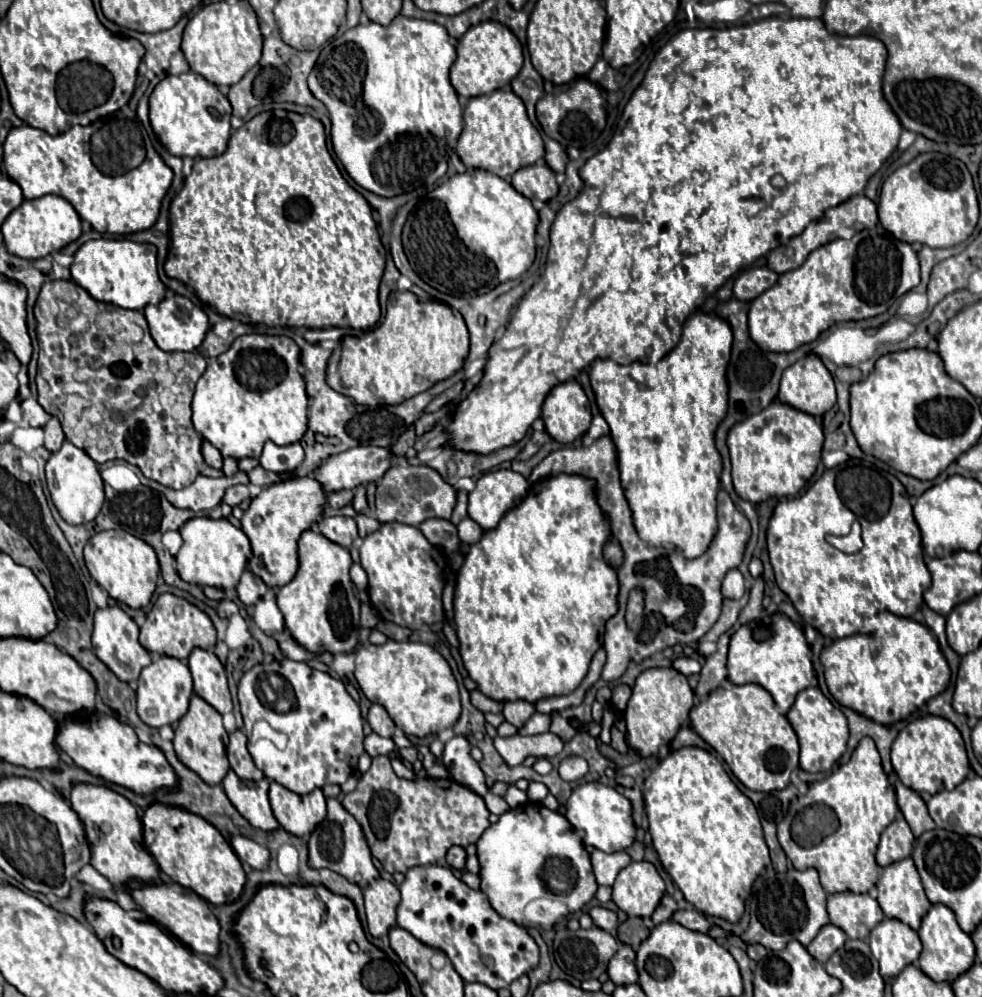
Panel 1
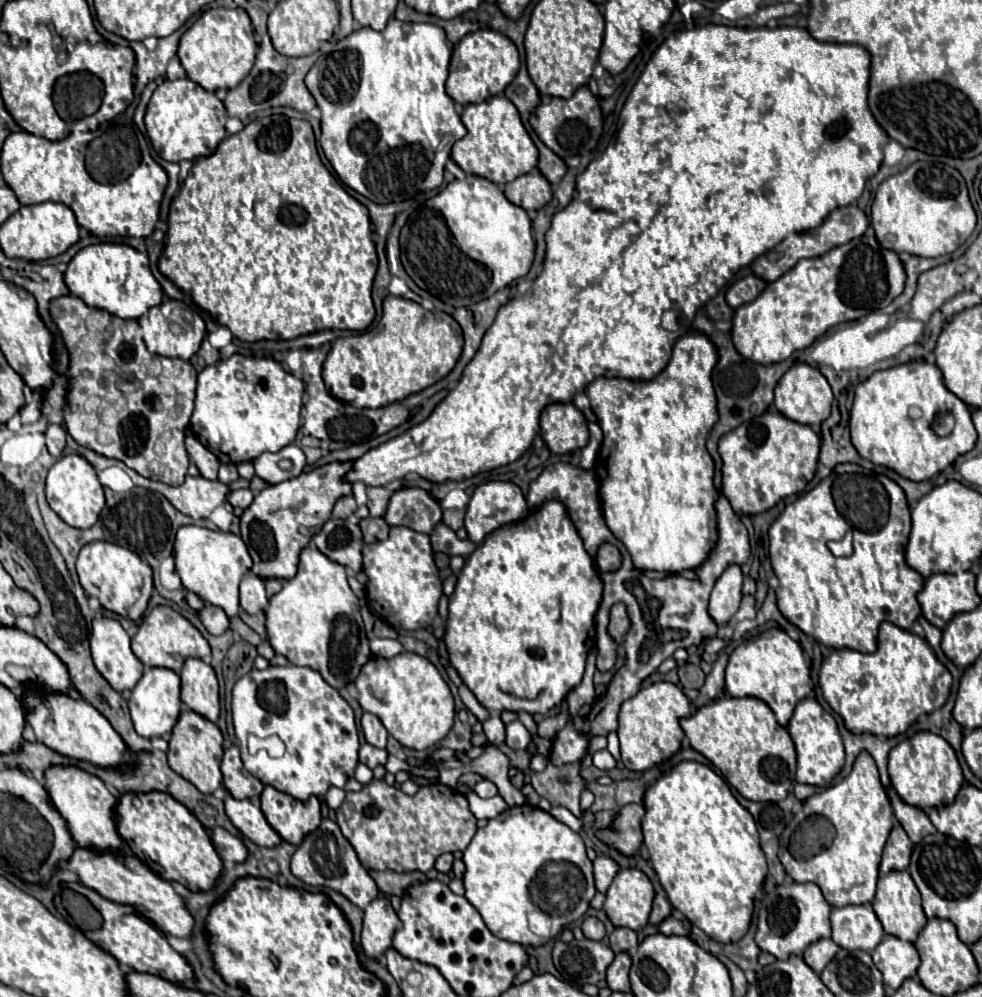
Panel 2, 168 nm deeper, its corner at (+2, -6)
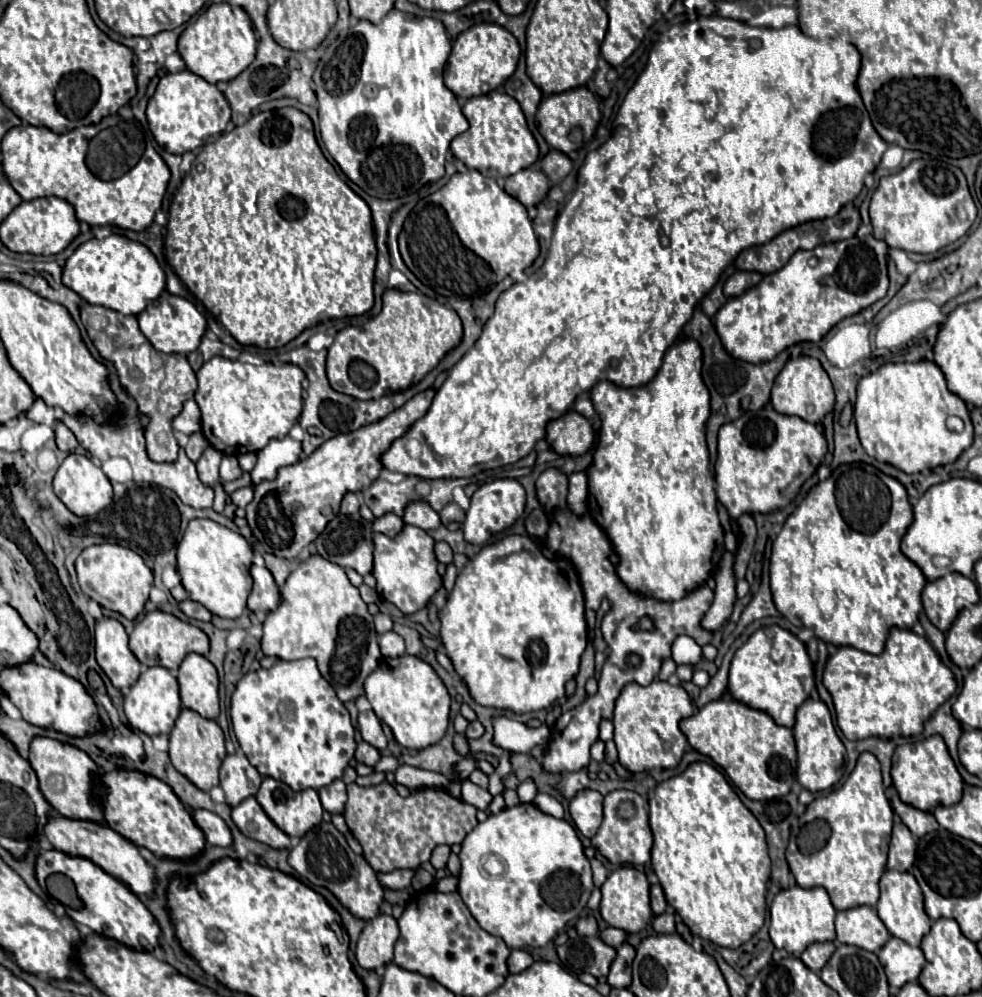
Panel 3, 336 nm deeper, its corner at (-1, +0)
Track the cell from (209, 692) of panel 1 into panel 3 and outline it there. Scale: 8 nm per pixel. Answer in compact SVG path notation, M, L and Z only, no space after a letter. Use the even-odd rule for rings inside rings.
M189 653L179 667L177 681L179 681L179 695L185 707L197 711L201 717L217 719L219 715L219 675L217 675L215 665L207 657Z

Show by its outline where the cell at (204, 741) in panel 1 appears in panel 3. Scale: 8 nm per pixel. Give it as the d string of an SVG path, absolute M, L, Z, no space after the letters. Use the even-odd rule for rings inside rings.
M183 707L179 719L175 721L175 727L171 731L171 741L169 741L169 757L175 769L183 773L201 791L209 791L211 787L219 785L219 767L225 755L227 755L225 737L217 721L205 719L199 713L193 713L193 709Z

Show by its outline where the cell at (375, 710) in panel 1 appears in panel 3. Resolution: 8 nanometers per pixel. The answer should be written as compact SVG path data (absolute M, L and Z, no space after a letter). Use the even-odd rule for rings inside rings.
M369 709L365 713L359 713L359 731L361 731L363 739L367 743L371 743L373 747L377 747L379 751L383 751L387 747L387 737L385 737L381 721L377 719L373 709Z

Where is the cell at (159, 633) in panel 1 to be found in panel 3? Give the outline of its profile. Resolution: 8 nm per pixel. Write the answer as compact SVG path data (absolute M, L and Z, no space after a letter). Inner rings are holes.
M155 609L151 613L145 613L137 621L137 625L129 637L129 647L143 665L147 665L147 667L161 665L169 671L177 671L187 653L199 653L199 655L209 653L209 637L199 627L195 627L187 621L181 621L179 617L175 617L171 613Z

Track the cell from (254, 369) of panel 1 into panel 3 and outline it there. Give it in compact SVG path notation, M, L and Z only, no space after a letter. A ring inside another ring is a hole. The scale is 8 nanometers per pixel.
M213 357L197 371L197 393L195 403L201 409L201 431L211 447L221 451L223 455L241 455L241 453L257 453L267 445L271 439L283 439L289 429L297 423L301 409L303 409L303 381L305 373L291 363L285 365L249 365L241 363L237 359L225 359L225 357Z

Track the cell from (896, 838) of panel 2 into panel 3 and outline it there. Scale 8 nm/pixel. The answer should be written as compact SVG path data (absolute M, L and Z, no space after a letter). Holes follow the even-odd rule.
M895 821L891 843L889 843L887 867L897 871L907 871L915 861L915 849L917 849L915 837L909 833L909 829L901 821Z

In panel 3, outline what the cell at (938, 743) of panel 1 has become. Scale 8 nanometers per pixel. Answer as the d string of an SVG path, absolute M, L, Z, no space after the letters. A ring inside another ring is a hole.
M941 735L899 745L892 757L891 777L901 801L913 805L915 809L933 811L937 805L955 805L961 801L963 779Z

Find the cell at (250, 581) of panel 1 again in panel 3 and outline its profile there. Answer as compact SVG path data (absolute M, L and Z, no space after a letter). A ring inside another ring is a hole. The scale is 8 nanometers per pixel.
M253 565L251 567L251 577L253 577L253 589L249 593L249 599L247 599L247 607L251 611L261 611L261 613L269 613L273 611L281 597L279 597L279 589L273 581L273 575L269 573L267 567L257 567Z

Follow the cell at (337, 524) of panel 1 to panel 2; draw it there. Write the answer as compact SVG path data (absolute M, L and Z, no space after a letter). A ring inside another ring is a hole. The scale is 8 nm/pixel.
M330 519L318 535L314 535L314 545L330 561L350 567L354 573L362 571L362 531L358 525L344 519Z

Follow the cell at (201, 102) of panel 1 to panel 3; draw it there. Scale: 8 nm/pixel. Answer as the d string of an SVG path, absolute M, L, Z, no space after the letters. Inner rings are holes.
M183 69L179 73L167 73L157 89L155 95L149 99L147 105L147 121L155 141L169 153L183 155L187 151L195 151L203 147L209 137L219 135L225 131L231 119L231 109L225 95L199 75Z

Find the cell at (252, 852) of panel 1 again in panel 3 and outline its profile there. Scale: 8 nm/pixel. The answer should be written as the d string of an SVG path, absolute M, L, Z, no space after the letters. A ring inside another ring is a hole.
M199 809L199 811L193 811L193 819L195 819L197 827L203 831L207 843L217 845L217 847L231 847L233 845L233 835L219 815Z

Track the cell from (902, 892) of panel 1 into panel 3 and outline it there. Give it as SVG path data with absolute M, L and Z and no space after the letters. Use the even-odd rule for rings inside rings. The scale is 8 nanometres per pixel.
M887 869L881 875L881 897L875 905L881 921L885 923L885 927L889 929L889 933L893 937L903 939L909 945L919 945L921 939L929 933L931 929L931 919L927 917L925 909L923 909L923 897L921 897L921 887L917 885L915 877L911 873L901 873L901 871L891 871Z

